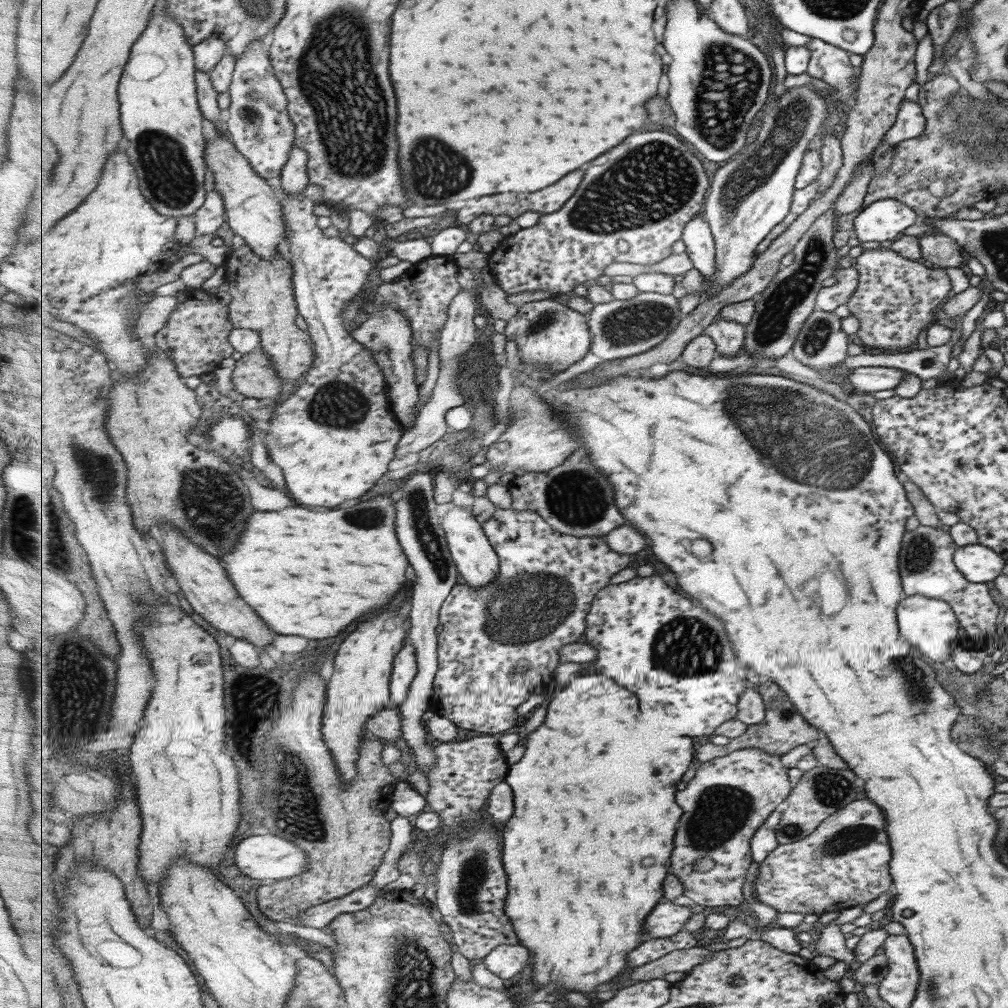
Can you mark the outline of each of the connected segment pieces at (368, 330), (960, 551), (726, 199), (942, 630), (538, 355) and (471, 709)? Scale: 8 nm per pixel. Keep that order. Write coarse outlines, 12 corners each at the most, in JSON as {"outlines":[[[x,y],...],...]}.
{"outlines":[[[395,305],[351,334],[386,375],[391,409],[416,426],[414,333]],[[977,543],[957,547],[952,561],[971,583],[993,581],[1006,564]],[[782,92],[706,200],[717,295],[790,213],[817,92]],[[903,596],[899,634],[911,649],[943,663],[958,622],[946,602]],[[555,299],[519,306],[507,340],[523,372],[583,360],[590,319]],[[537,510],[440,610],[430,709],[500,736],[631,554]]]}

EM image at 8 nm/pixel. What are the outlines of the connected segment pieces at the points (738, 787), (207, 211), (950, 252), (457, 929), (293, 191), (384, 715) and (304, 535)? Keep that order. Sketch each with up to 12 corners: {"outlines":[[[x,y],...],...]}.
{"outlines":[[[778,755],[703,763],[677,794],[673,874],[739,906],[752,838],[794,789]],[[216,188],[194,214],[196,236],[225,224],[224,198]],[[939,232],[918,238],[921,260],[940,268],[962,262],[960,246]],[[495,828],[452,838],[436,908],[468,959],[520,944]],[[294,144],[281,174],[285,195],[310,183],[307,150]],[[393,704],[363,727],[373,738],[404,738],[402,716]],[[397,493],[255,512],[221,562],[277,634],[337,636],[409,560]]]}

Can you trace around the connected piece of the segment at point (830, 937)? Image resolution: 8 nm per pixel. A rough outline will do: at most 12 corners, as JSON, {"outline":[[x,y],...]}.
{"outline":[[833,920],[819,927],[814,954],[857,965]]}

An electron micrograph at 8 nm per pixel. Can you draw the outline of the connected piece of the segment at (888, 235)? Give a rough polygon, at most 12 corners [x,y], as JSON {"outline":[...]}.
{"outline":[[897,199],[854,214],[860,242],[891,241],[918,220]]}

